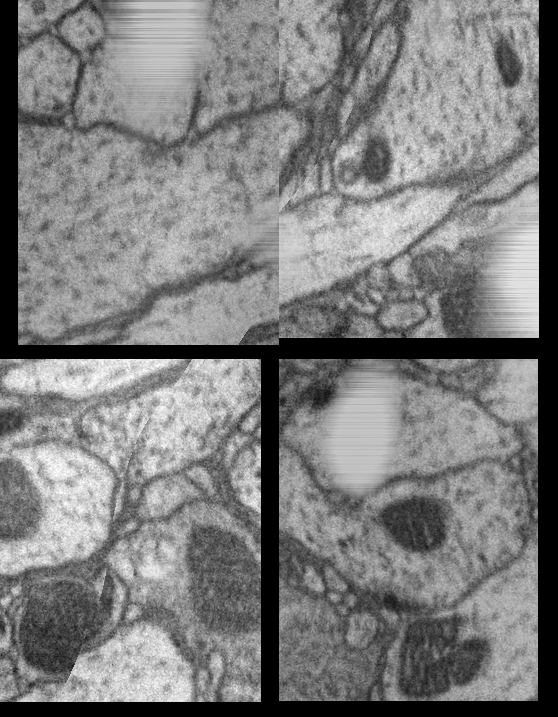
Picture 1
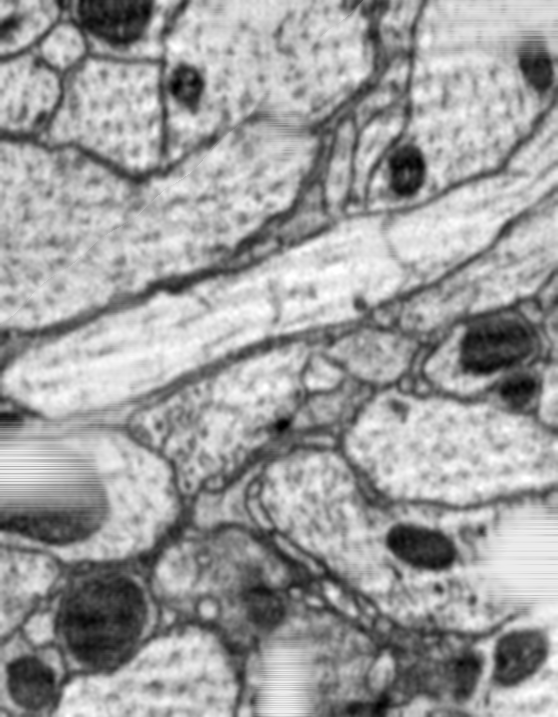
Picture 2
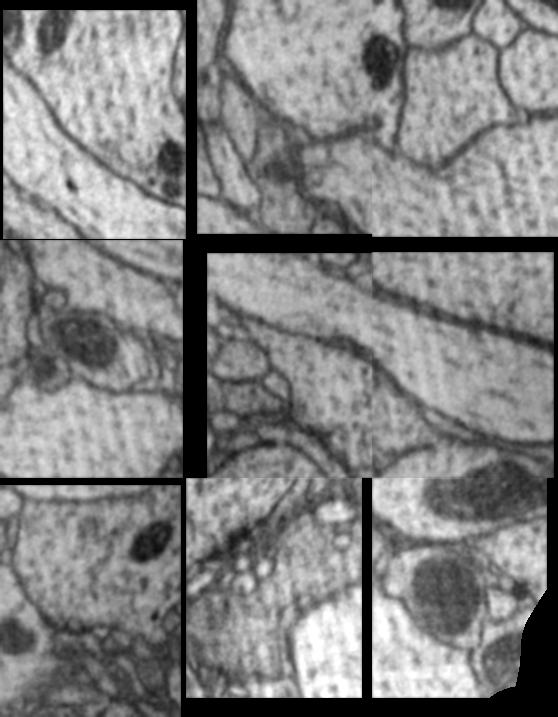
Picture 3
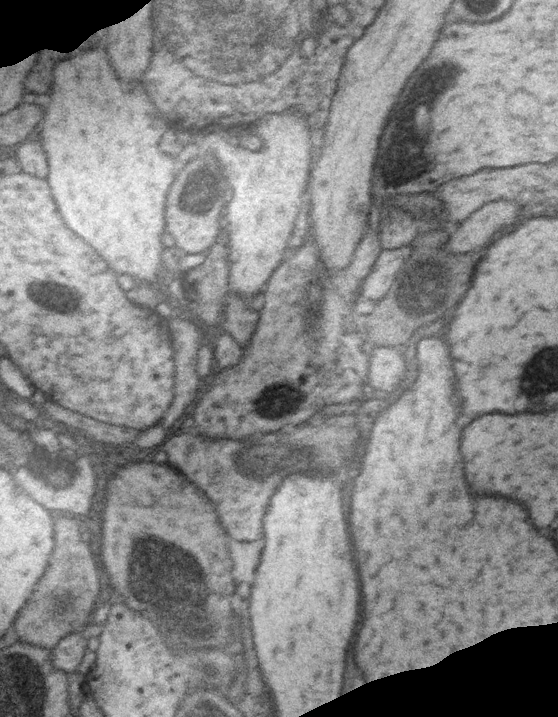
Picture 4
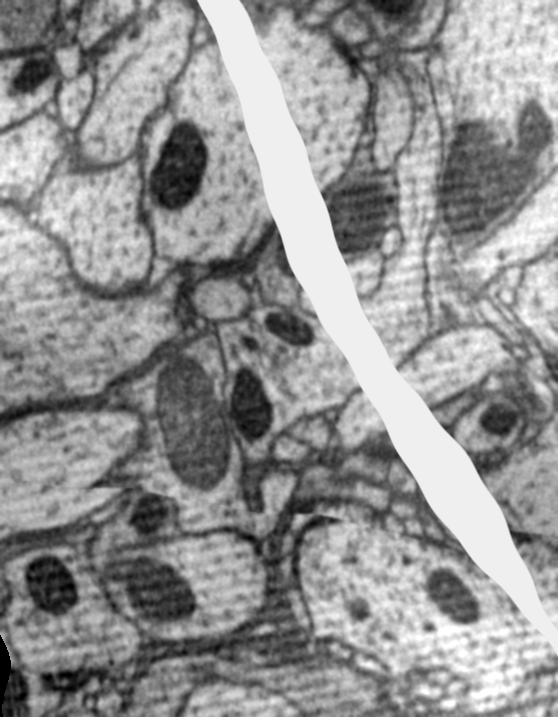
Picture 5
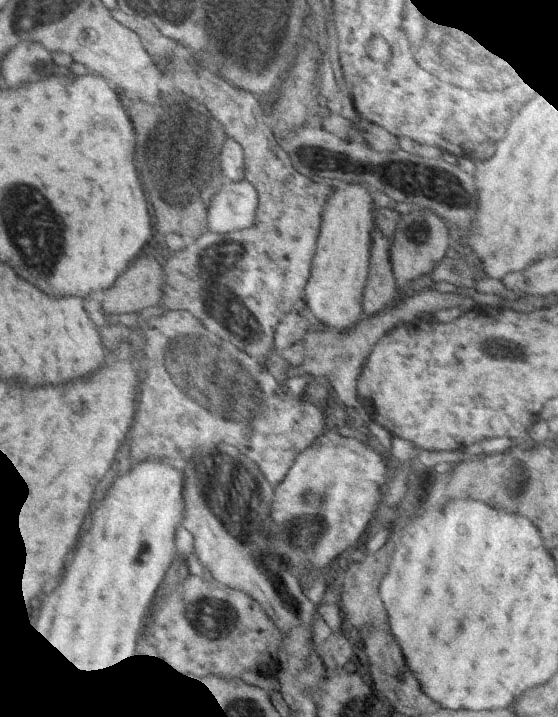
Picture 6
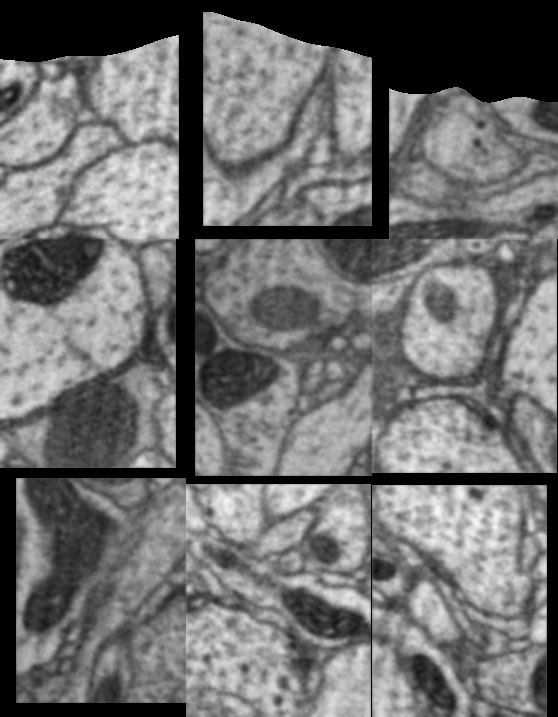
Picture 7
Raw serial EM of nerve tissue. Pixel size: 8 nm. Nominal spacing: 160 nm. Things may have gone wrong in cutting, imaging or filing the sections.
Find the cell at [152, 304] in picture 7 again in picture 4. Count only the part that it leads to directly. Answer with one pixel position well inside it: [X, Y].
[387, 368]

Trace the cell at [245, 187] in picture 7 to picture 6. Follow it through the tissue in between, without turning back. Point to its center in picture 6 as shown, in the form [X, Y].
[18, 331]

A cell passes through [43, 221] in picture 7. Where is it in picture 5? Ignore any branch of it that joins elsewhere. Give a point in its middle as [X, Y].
[133, 79]

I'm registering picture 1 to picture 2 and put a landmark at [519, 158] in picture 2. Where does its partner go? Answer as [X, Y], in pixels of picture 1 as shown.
[494, 135]

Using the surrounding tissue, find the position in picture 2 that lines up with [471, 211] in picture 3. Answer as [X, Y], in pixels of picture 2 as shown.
[84, 242]

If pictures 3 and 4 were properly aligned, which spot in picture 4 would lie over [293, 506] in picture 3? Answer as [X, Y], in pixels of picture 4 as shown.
[100, 437]

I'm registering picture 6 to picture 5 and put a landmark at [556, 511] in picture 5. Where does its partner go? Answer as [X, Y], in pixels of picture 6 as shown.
[524, 245]

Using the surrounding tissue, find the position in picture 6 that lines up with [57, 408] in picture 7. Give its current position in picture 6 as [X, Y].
[143, 142]

